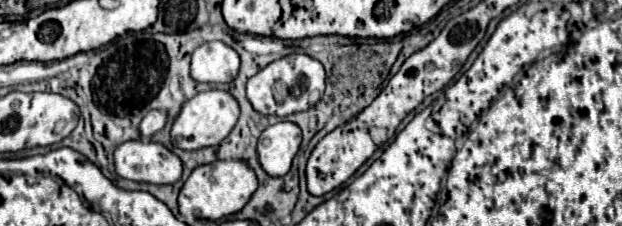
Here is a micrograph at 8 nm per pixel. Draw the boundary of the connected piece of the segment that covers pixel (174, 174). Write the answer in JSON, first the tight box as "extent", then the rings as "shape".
{"extent":[114,140,182,184],"shape":[[[128,140],[114,150],[118,176],[148,184],[174,184],[182,176],[180,158],[160,142]]]}

